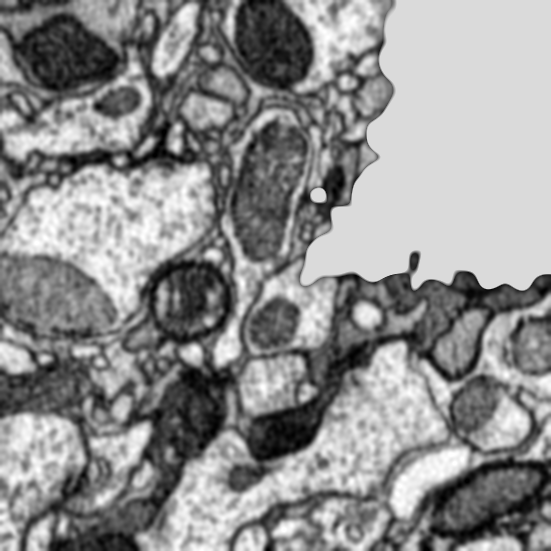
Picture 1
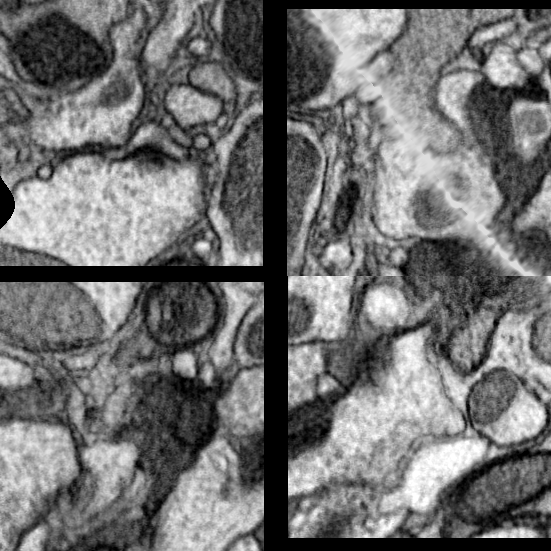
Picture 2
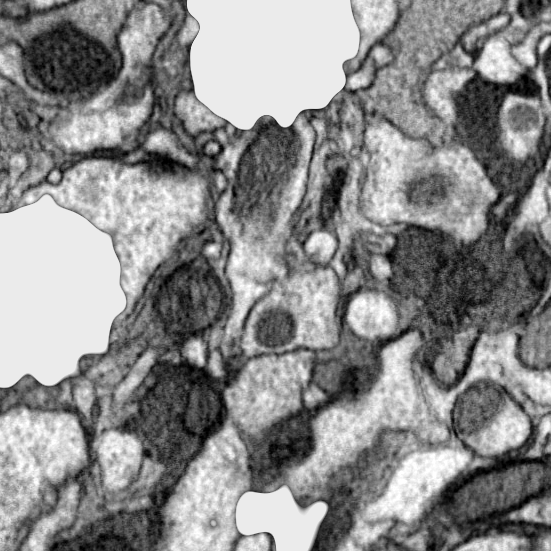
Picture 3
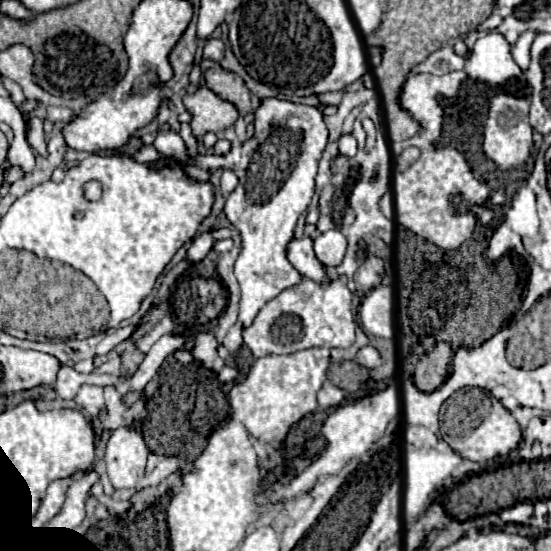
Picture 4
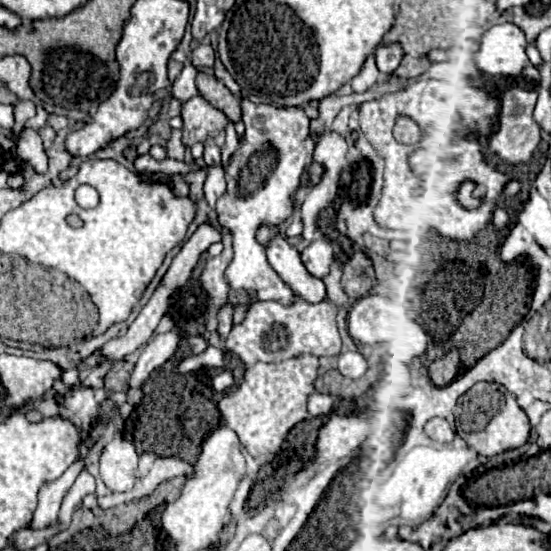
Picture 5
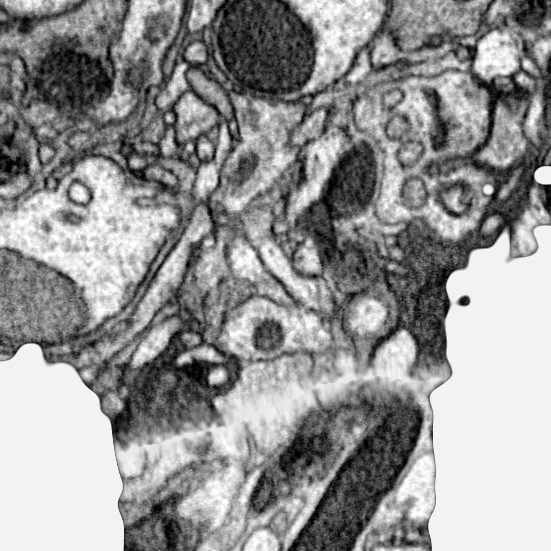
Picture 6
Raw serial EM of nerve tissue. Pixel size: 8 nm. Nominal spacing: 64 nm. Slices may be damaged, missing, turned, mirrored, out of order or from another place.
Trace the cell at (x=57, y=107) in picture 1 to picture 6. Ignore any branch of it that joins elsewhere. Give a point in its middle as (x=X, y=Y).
(x=156, y=9)

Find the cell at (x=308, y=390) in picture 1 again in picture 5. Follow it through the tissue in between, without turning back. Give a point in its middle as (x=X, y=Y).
(x=319, y=404)

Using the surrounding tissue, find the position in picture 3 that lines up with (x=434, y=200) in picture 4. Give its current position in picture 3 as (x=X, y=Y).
(x=448, y=198)

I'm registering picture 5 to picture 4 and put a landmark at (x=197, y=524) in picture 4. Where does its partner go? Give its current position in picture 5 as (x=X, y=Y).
(x=192, y=530)

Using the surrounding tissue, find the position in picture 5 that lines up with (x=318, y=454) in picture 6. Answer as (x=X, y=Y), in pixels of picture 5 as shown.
(x=309, y=461)

